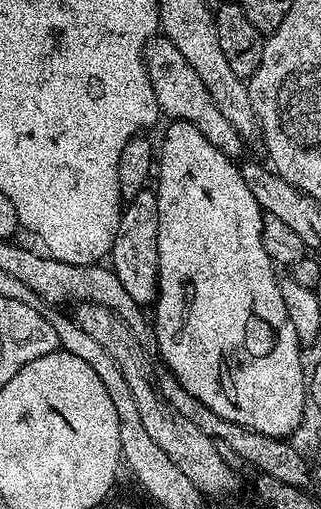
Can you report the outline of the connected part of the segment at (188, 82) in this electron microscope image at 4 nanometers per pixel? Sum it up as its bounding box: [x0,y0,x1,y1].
[143,34,245,158]

